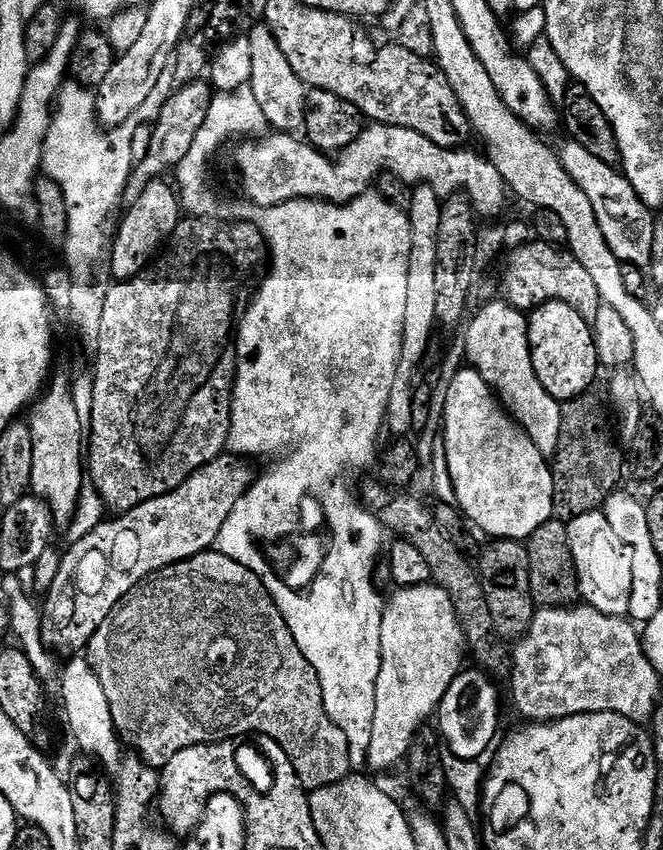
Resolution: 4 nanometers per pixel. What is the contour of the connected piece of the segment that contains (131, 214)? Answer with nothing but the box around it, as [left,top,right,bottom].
[110,178,182,280]

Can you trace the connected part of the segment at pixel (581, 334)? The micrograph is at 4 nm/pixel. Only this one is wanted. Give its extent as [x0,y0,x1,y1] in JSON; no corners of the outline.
[532,306,601,402]

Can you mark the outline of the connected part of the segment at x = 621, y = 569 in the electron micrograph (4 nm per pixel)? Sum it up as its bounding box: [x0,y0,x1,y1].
[566,511,633,617]

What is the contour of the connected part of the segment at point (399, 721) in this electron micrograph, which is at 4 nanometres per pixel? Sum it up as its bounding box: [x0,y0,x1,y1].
[366,583,466,772]

